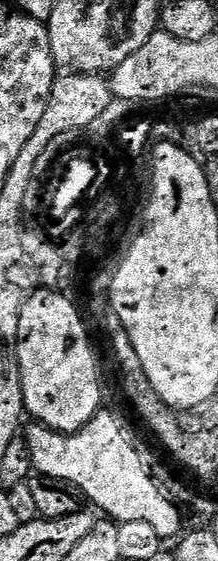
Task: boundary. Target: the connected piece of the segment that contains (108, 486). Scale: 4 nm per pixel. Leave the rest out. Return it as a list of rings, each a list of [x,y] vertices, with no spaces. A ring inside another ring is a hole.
[[[107,411],[96,413],[90,419],[90,423],[86,423],[86,427],[73,433],[59,433],[39,423],[32,423],[29,426],[28,433],[26,429],[26,440],[30,449],[33,470],[39,476],[66,479],[66,483],[74,483],[74,487],[78,487],[87,500],[89,497],[97,505],[95,508],[101,514],[107,515],[117,523],[122,521],[150,523],[150,527],[154,527],[154,531],[158,531],[161,539],[168,539],[168,537],[176,539],[181,536],[182,510],[180,506],[164,492],[158,481],[156,485],[151,471],[144,466],[144,461],[140,458],[135,443],[124,434],[124,425],[114,414],[107,413]]]

